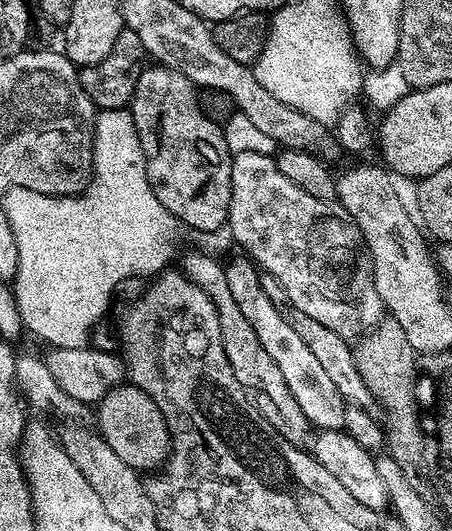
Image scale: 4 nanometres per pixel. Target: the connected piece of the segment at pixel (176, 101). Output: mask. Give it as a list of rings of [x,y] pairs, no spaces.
[[[145,66],[138,77],[130,110],[142,145],[148,180],[158,201],[162,201],[165,209],[175,215],[183,226],[185,223],[186,226],[200,231],[199,233],[221,230],[227,224],[230,209],[233,153],[227,148],[223,126],[205,117],[200,107],[198,87],[173,68]]]

